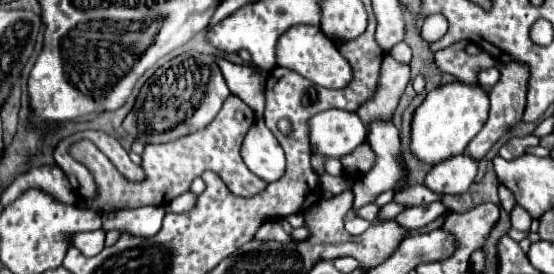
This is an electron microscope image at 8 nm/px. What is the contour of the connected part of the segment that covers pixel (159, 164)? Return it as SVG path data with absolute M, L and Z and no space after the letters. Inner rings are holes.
M235 95L227 97L219 115L205 129L185 135L173 143L147 145L145 153L143 153L143 163L141 163L141 167L145 171L145 179L135 181L135 183L125 179L89 139L81 139L69 147L69 153L91 171L95 185L97 185L97 191L95 191L97 197L91 197L91 199L79 197L75 207L89 209L99 215L107 215L109 211L117 211L117 209L137 209L139 207L139 205L131 205L131 203L167 205L177 195L188 191L191 181L195 177L203 175L205 171L215 171L225 181L229 191L233 191L237 195L247 195L247 197L257 195L261 189L265 189L267 183L261 181L259 177L253 177L253 173L249 173L249 169L245 169L243 159L239 155L243 137L245 137L247 129L253 125L253 121L255 121L255 115L249 109L249 105L245 105Z

